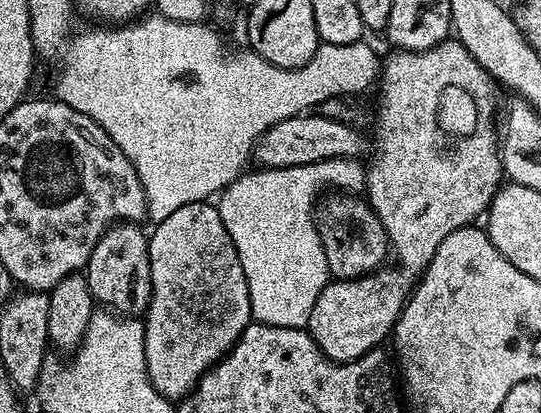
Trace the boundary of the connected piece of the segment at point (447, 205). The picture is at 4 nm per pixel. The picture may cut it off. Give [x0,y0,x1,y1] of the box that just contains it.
[308,40,504,362]

